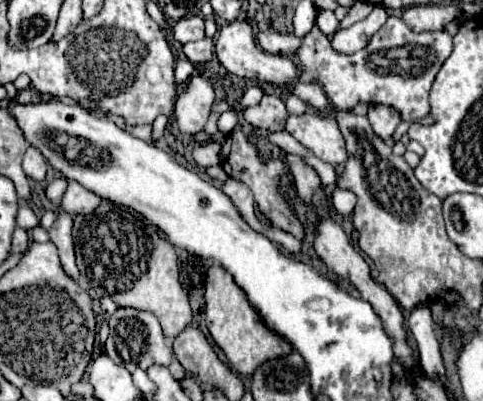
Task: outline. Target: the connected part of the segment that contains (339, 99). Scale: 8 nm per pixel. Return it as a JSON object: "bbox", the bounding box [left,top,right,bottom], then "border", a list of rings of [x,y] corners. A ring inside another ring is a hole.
{"bbox":[297,17,453,121],"border":[[[389,17],[387,23],[371,37],[365,49],[353,55],[341,55],[331,47],[327,35],[313,27],[305,39],[297,57],[303,65],[301,81],[321,81],[329,101],[335,109],[351,111],[357,103],[381,103],[401,113],[403,121],[415,121],[429,115],[429,91],[431,85],[453,51],[453,37],[447,31],[413,33],[403,19]],[[393,49],[393,53],[385,53]]]}

